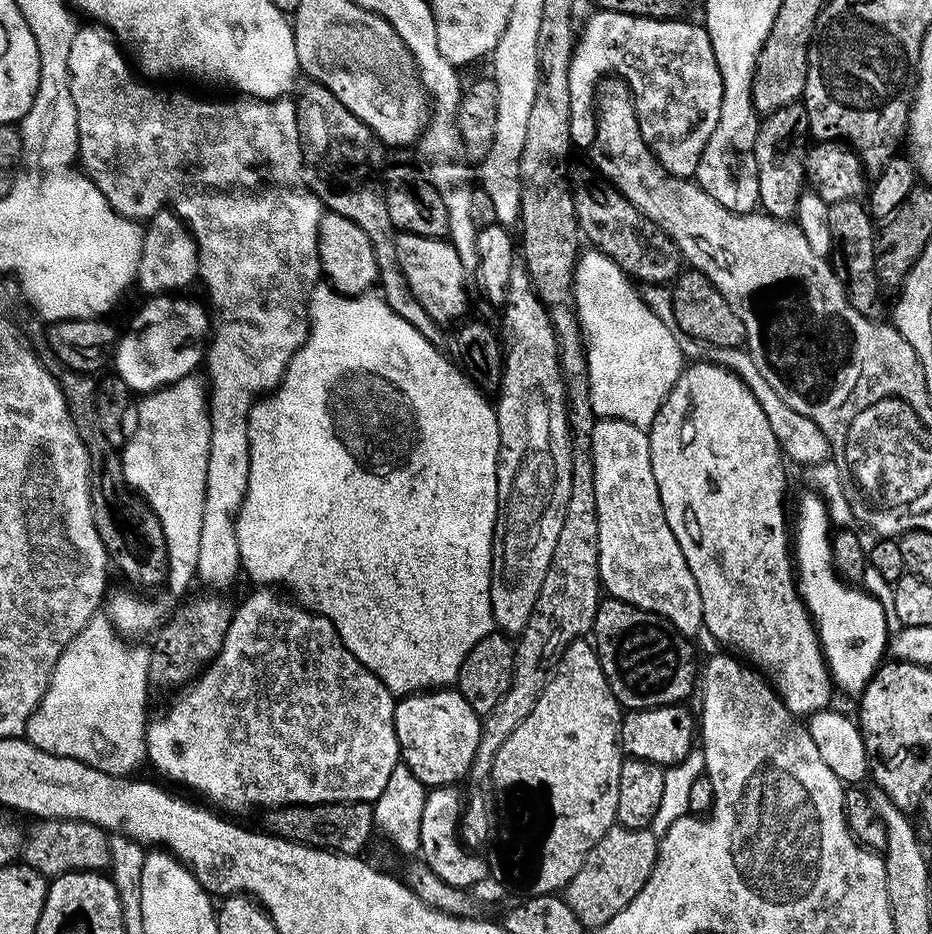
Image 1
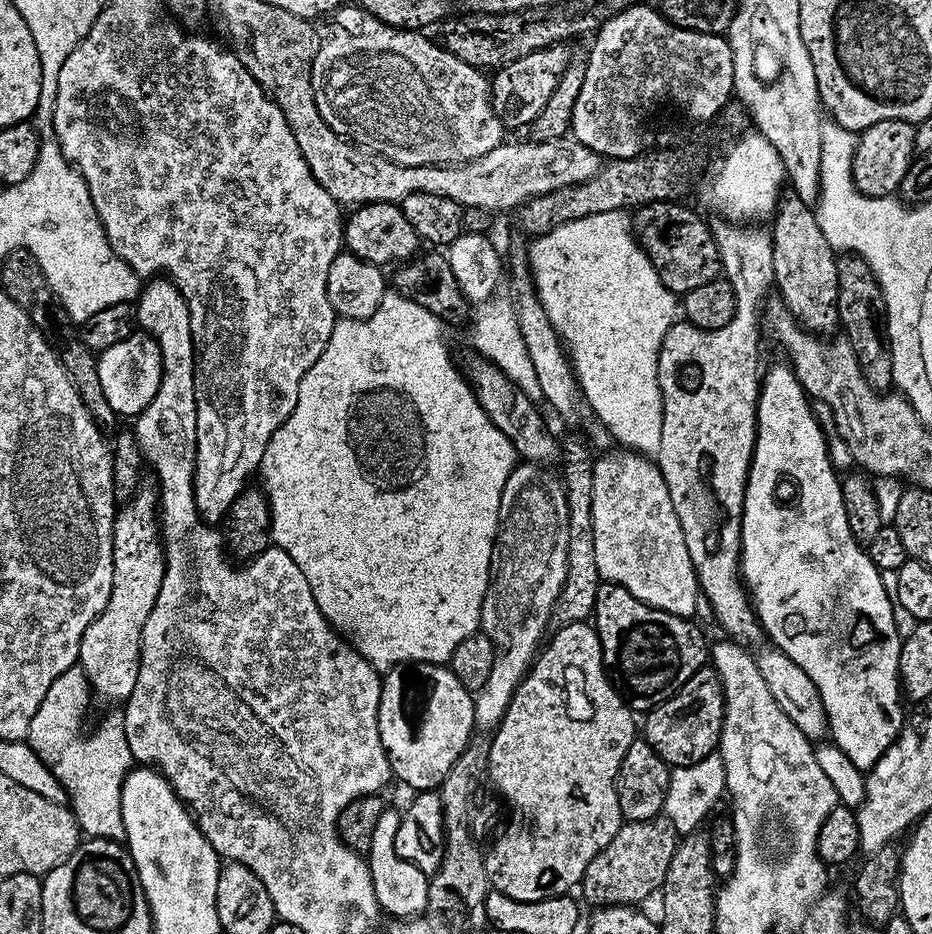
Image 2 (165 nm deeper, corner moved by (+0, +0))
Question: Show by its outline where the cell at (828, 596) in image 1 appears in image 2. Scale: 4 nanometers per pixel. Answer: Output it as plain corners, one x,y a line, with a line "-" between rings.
787,363
776,364
772,369
763,373
760,381
760,397
756,403
756,445
752,455
752,465
748,471
748,481
744,491
744,509
740,519
740,575
744,587
751,599
756,617
765,637
769,636
771,643
788,655
791,660
798,662
806,674
818,686
818,694
822,698
822,706
828,715
828,730
835,745
844,752
856,769
873,768
882,758
882,754
895,742
904,727
906,708
900,705
902,701
902,685
900,682
900,646
902,638
894,626
892,613
893,597
884,589
885,577
880,569
870,562
867,551
856,541
850,530
850,522
846,522
846,506
842,506
841,477
833,468
828,457
828,436
821,428
812,412
810,397
798,378
792,373

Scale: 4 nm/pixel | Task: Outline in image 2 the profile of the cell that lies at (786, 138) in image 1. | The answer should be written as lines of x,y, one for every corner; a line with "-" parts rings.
784,194
780,197
780,203
770,220
770,231
772,233
772,249
774,250
774,284
778,288
778,296
788,312
797,320
805,331
817,334
830,334
839,325
837,314
837,298
839,290
838,282
838,252
832,248
826,240
825,234
816,221
816,213
813,206
802,202
795,194

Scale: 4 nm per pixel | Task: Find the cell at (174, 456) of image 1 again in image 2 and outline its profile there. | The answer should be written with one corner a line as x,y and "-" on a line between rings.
148,486
141,487
117,511
112,531
112,565
110,602
106,602
102,614
86,626
78,664
85,672
95,699
119,705
127,701
134,690
140,667
142,626
146,626
146,618
150,618
150,610
154,610
154,598
158,598
164,577
164,545
158,539
158,496

